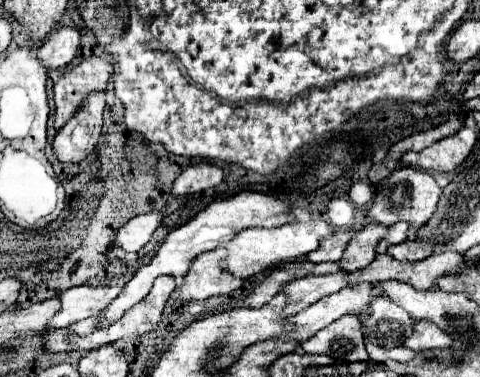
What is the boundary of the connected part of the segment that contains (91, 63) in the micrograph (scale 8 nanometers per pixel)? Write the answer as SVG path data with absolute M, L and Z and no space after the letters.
M98 56L84 58L82 64L64 74L54 84L54 102L56 102L54 128L60 130L70 120L70 116L74 116L78 108L82 108L86 94L92 94L94 90L106 90L110 76L112 64L108 64L104 58Z

